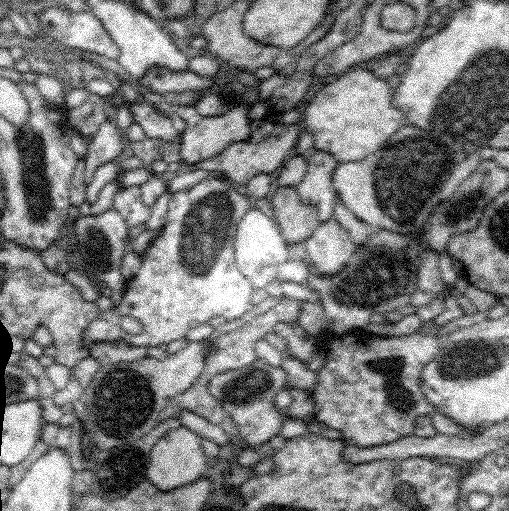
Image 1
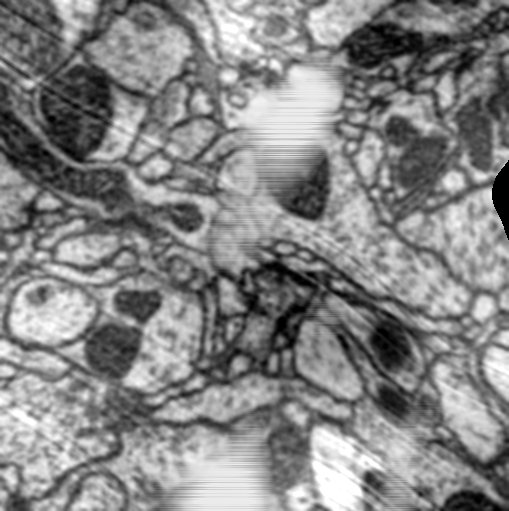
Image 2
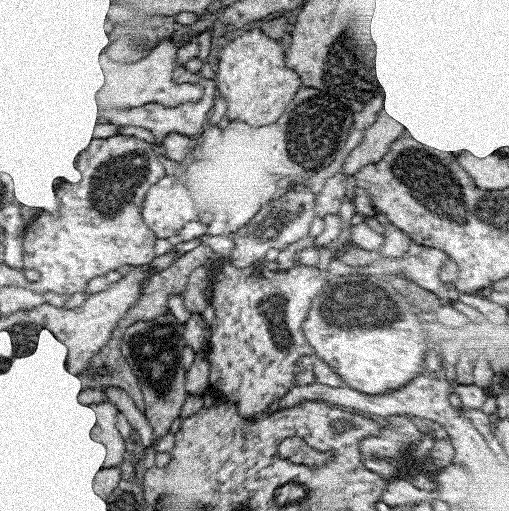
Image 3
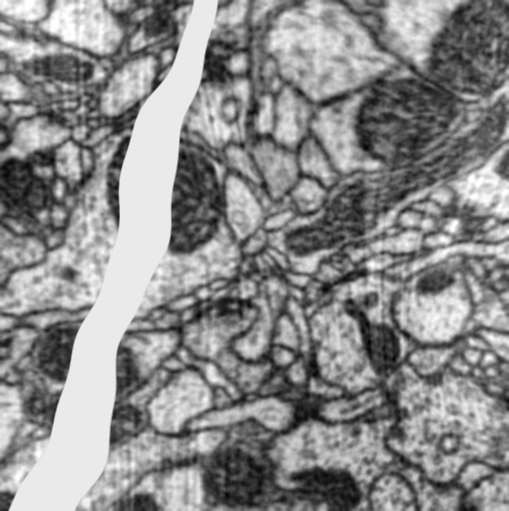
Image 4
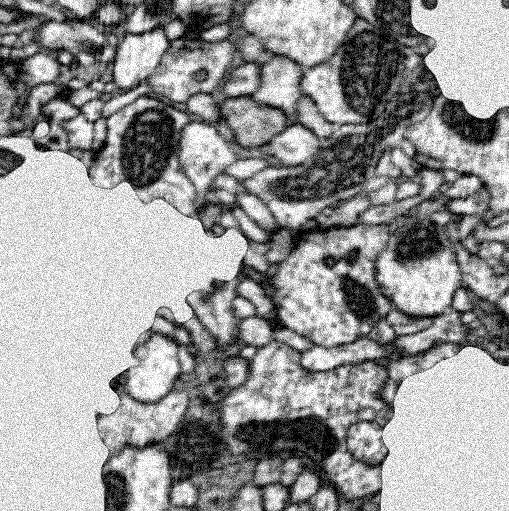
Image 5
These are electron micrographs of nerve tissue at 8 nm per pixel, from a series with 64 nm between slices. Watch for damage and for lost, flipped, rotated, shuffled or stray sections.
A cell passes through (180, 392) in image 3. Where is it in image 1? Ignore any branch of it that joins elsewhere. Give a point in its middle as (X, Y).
(246, 389)

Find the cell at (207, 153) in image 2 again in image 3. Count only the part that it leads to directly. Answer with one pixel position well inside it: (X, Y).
(177, 147)

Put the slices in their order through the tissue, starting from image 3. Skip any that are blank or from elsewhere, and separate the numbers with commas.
3, 1, 5, 4, 2

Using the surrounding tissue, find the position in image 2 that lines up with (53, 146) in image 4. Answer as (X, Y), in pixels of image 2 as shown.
(387, 128)

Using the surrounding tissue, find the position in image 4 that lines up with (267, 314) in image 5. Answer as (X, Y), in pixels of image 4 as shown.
(302, 362)

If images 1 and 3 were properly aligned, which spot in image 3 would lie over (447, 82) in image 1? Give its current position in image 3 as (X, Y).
(332, 38)

